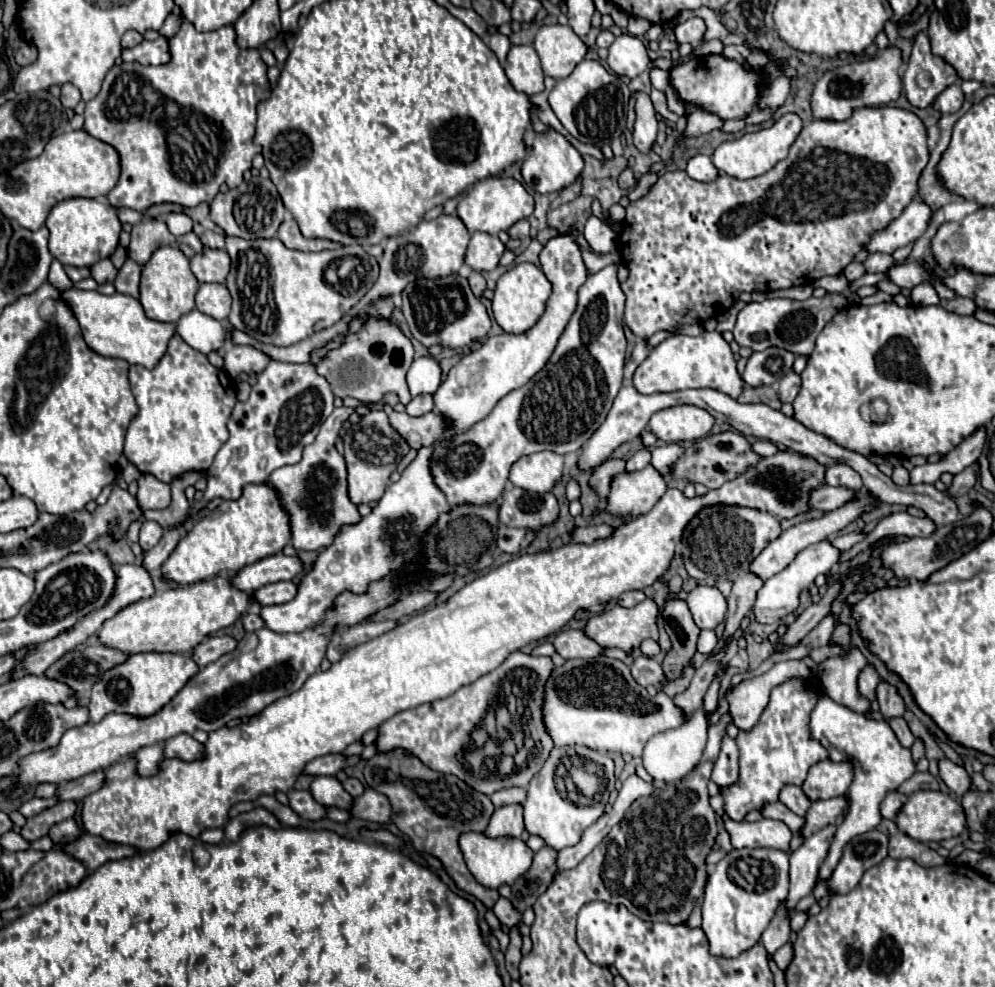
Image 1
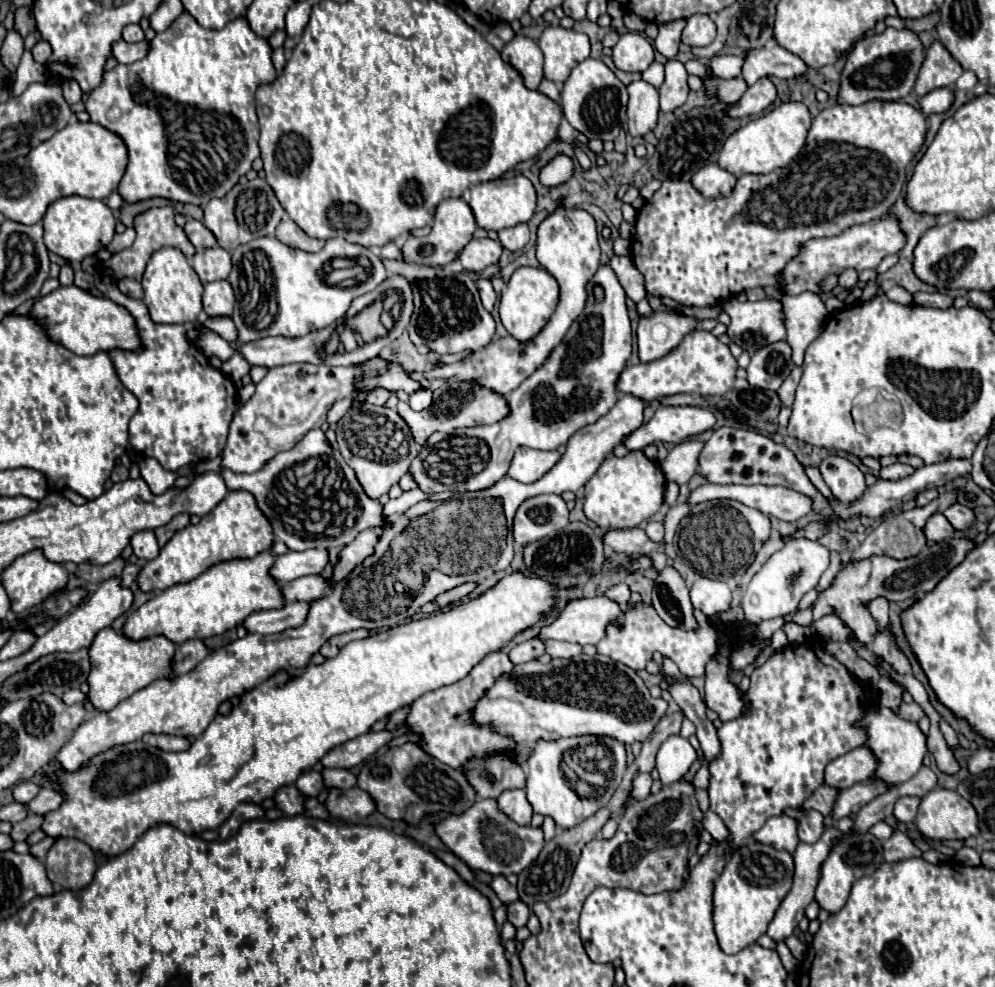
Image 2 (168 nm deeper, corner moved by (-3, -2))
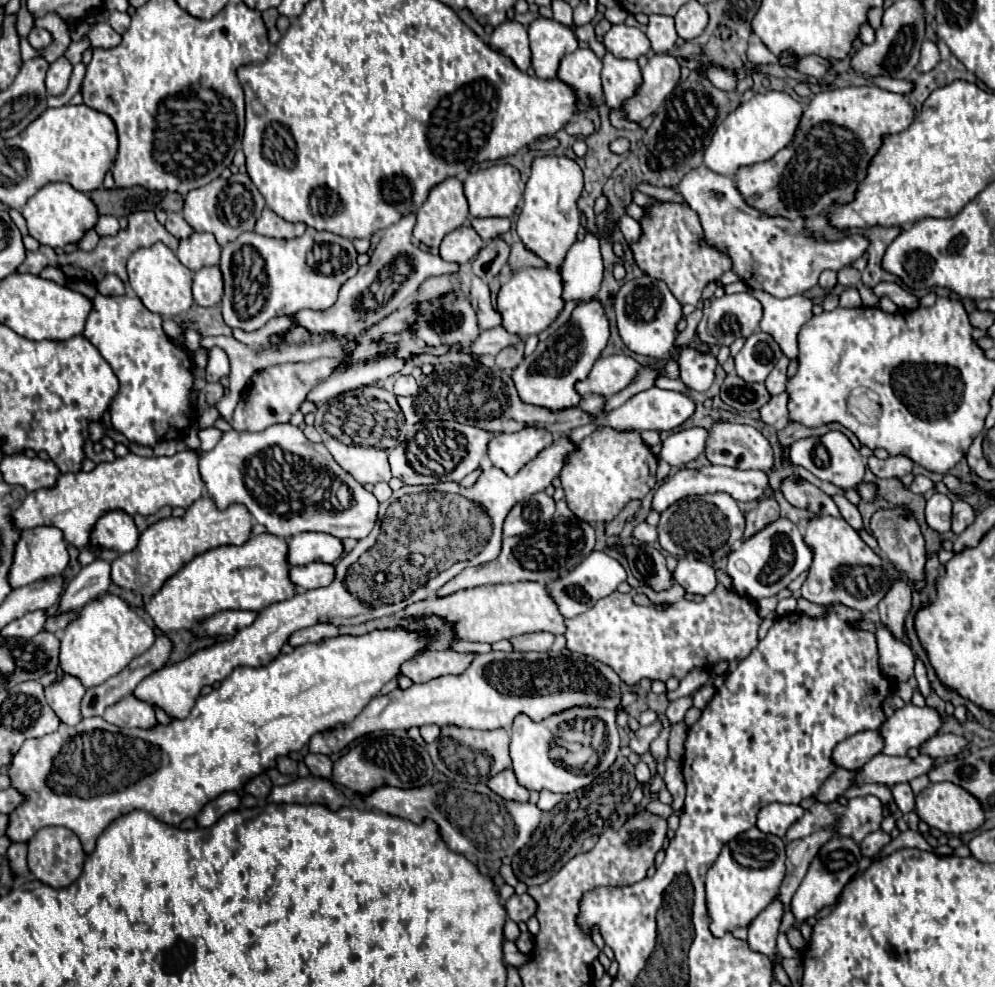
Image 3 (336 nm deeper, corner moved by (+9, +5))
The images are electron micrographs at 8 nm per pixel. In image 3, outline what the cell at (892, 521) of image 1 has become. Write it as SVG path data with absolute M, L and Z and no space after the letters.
M933 493L925 507L927 525L939 533L947 533L951 529L951 499L941 493Z

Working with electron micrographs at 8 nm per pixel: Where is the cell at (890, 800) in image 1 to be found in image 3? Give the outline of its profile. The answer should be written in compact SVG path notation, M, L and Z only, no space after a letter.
M901 783L901 785L895 785L893 789L891 789L891 795L893 795L893 801L895 801L895 805L897 805L897 809L901 811L901 813L909 813L909 811L913 811L913 807L915 807L915 797L913 797L913 791L911 791L911 787L909 787L909 783Z

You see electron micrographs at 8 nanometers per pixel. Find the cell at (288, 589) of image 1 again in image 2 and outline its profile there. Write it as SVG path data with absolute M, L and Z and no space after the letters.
M303 576L291 582L281 584L283 596L287 602L313 602L323 598L329 592L329 580L323 576Z

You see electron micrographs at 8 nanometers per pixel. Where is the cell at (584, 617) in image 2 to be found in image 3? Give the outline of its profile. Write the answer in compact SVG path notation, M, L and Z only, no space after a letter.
M507 583L507 585L485 585L477 589L465 589L443 599L425 599L405 609L405 615L439 615L453 623L457 635L465 641L495 643L517 635L547 631L553 635L565 633L565 617L559 613L555 599L543 583Z

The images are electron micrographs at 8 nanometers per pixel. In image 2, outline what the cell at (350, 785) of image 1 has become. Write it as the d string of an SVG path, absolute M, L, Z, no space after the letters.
M323 768L321 776L327 788L353 788L357 784L357 778L343 768Z

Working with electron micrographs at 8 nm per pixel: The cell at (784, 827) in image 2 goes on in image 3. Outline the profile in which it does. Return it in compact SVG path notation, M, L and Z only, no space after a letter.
M769 803L759 809L757 813L757 829L763 833L771 833L783 837L787 827L793 825L801 817L803 809L799 805L781 805Z

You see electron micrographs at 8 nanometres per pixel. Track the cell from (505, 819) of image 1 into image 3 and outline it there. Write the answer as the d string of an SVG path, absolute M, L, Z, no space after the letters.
M505 769L501 773L497 773L497 777L491 777L487 787L497 793L499 797L503 797L505 801L519 801L525 803L529 799L529 791L521 789L521 785L517 785L515 773L511 769Z

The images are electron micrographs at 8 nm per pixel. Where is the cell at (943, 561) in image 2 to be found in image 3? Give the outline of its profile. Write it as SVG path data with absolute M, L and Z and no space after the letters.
M815 517L807 523L805 543L813 549L813 565L801 587L801 597L817 605L845 605L861 613L869 613L887 595L893 581L905 579L905 573L891 561L881 559L857 531L837 517Z

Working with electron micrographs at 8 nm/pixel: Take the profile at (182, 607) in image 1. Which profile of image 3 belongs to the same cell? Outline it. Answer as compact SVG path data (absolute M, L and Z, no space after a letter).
M263 533L253 535L245 545L215 547L197 555L181 571L169 577L163 587L143 605L155 627L163 633L179 629L195 629L209 617L227 609L261 611L273 603L295 595L295 585L289 581L289 565L285 565L285 539Z

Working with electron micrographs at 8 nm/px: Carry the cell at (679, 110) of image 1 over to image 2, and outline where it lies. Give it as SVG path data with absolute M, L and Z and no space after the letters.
M669 60L665 64L665 80L659 88L661 94L661 112L673 112L683 106L689 94L687 70L679 60Z

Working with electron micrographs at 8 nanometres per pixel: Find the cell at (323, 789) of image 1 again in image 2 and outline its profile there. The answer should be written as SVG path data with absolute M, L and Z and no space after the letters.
M309 770L309 772L303 772L303 774L297 778L295 786L297 786L299 792L305 794L305 796L317 796L319 790L323 788L323 778L321 778L319 772Z

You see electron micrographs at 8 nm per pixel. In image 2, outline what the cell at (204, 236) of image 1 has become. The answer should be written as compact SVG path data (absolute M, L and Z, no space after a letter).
M189 218L187 224L183 226L183 230L185 230L187 238L191 240L191 244L193 244L197 250L205 250L205 248L217 246L215 236L213 236L213 234L203 226L203 222L199 222L199 220Z

